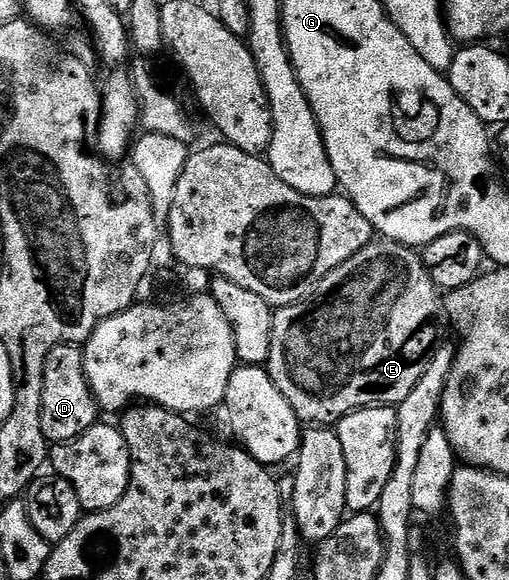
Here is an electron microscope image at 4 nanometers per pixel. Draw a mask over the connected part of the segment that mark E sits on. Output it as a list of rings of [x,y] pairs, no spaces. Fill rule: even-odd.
[[[386,239],[372,240],[371,244],[365,246],[361,251],[357,251],[357,255],[353,255],[353,259],[349,259],[345,263],[341,263],[341,267],[329,271],[329,275],[325,275],[325,279],[321,279],[321,283],[307,300],[276,308],[274,314],[271,350],[265,368],[267,374],[273,379],[273,383],[277,383],[277,391],[281,391],[281,395],[285,395],[285,399],[289,399],[289,407],[293,407],[300,422],[311,427],[334,426],[345,415],[358,409],[367,409],[370,405],[398,407],[409,395],[409,391],[413,391],[413,387],[417,387],[421,375],[425,375],[425,367],[429,367],[429,363],[433,363],[433,355],[437,355],[437,351],[444,345],[446,337],[443,336],[446,335],[447,329],[449,330],[444,294],[435,285],[422,256],[410,245],[402,245]]]

